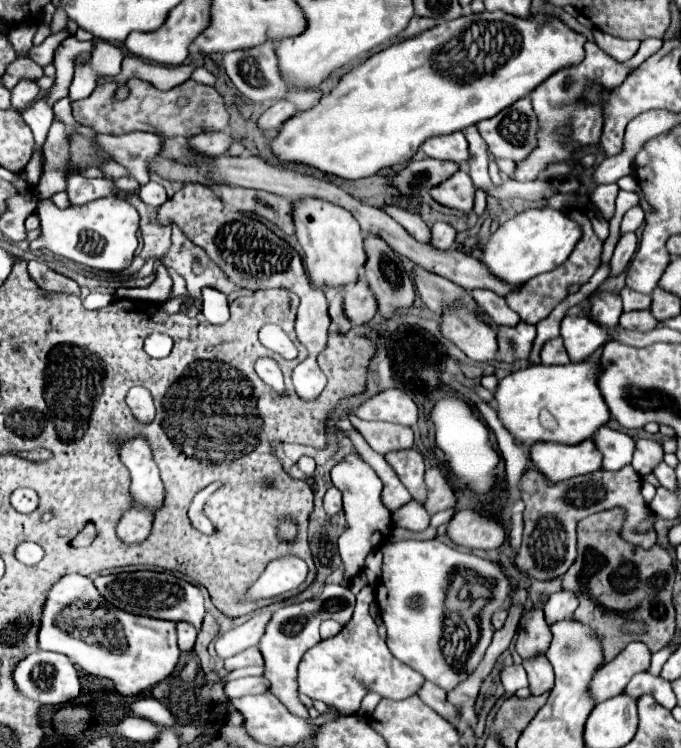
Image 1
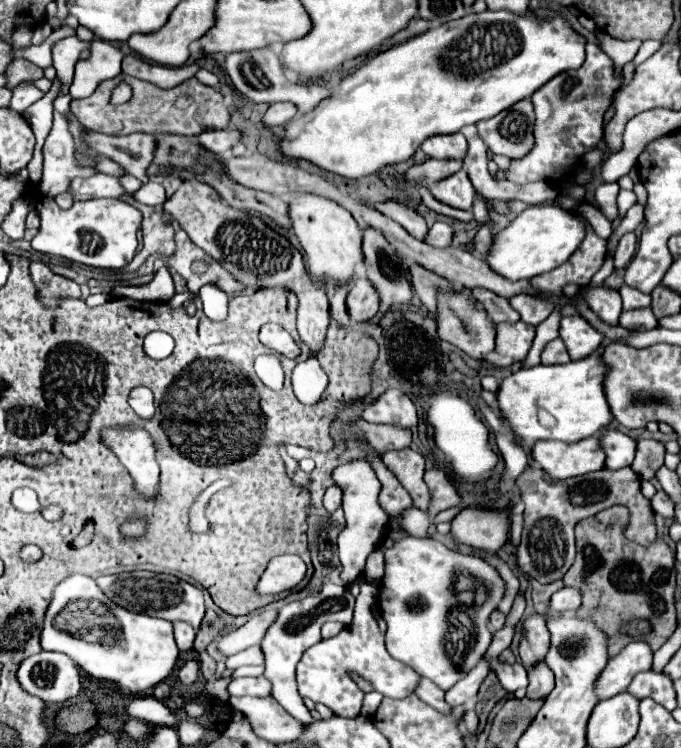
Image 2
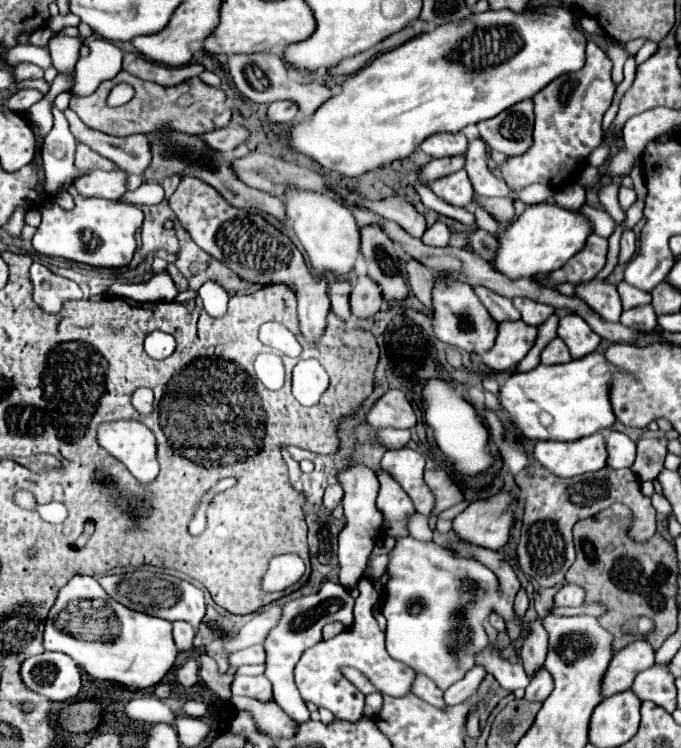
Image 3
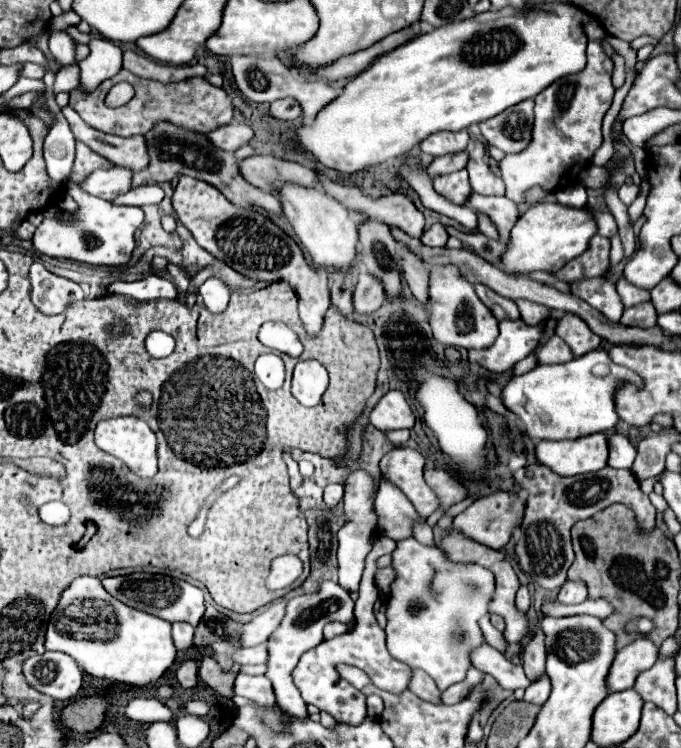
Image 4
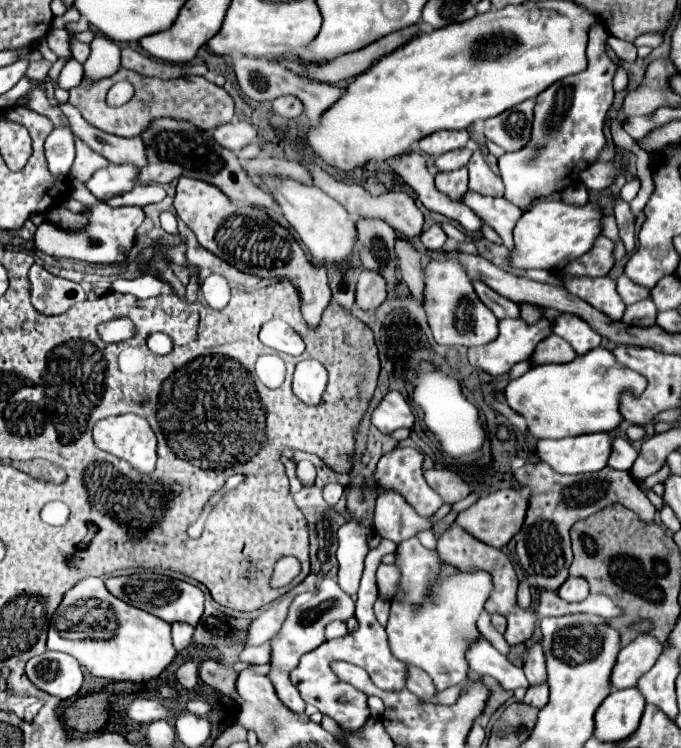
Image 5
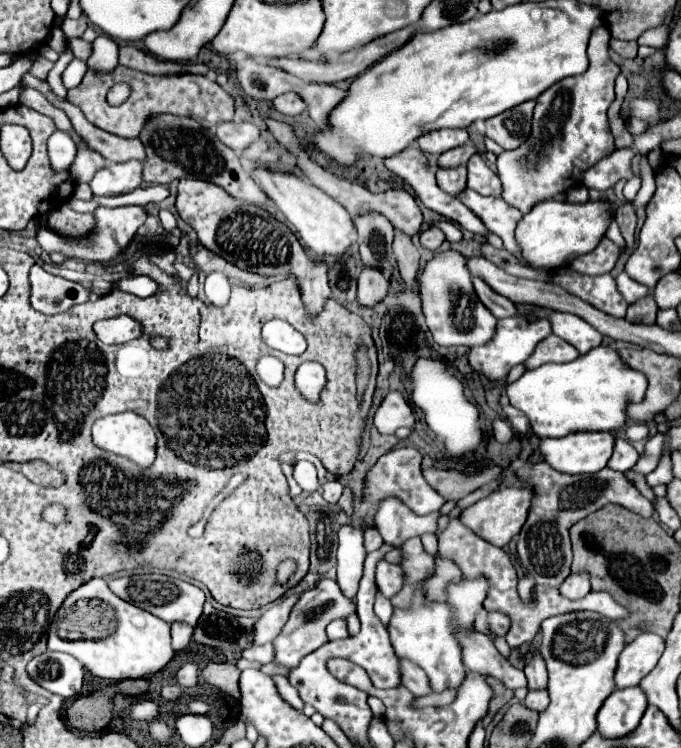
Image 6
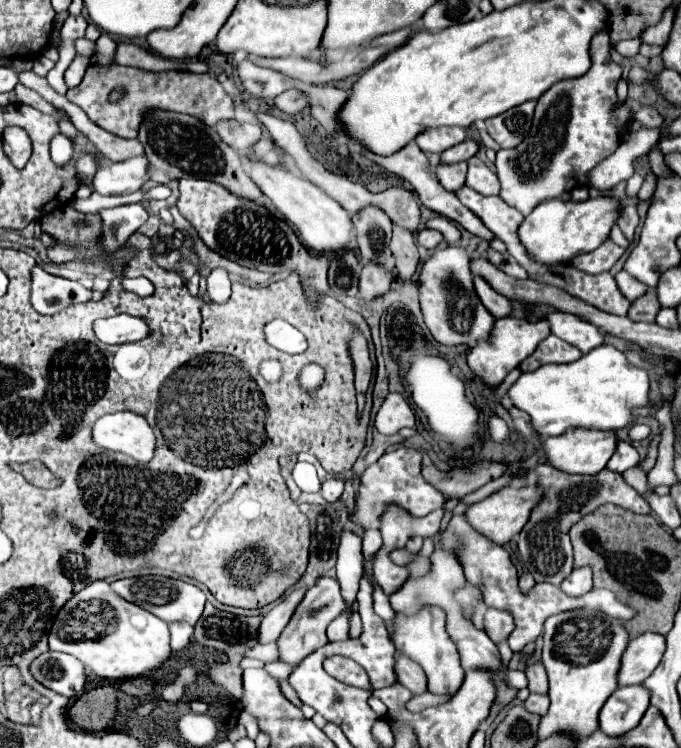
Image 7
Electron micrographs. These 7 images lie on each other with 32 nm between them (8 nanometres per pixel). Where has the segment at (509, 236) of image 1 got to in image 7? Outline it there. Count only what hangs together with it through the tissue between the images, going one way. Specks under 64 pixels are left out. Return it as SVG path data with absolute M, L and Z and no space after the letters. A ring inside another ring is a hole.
M606 194L588 198L584 202L554 198L538 204L534 212L524 218L518 236L534 260L542 264L568 262L584 252L596 250L602 242L606 242L618 216L620 216L620 200Z

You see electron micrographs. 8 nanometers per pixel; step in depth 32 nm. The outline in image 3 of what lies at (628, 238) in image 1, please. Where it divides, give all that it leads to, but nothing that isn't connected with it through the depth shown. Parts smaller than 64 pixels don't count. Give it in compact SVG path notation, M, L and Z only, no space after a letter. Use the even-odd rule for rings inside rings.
M624 228L622 240L620 240L620 264L626 264L634 252L636 252L636 236L632 230Z

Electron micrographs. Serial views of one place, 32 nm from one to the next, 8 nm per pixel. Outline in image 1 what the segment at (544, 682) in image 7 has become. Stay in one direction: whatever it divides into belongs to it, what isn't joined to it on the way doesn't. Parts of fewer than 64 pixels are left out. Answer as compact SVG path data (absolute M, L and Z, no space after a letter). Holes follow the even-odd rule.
M532 608L530 614L524 614L520 620L520 632L516 640L516 652L522 660L536 658L538 654L546 654L552 634L548 632L548 624L544 620L544 612L540 608Z

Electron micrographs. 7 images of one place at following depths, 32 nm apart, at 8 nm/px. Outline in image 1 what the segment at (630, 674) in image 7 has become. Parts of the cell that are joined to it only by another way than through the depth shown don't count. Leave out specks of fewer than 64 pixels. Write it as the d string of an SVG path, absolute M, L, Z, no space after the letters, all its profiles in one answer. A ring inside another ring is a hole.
M630 642L614 660L606 662L604 668L600 668L592 678L590 692L596 698L596 702L622 694L634 674L648 670L650 656L652 654L648 652L646 644Z

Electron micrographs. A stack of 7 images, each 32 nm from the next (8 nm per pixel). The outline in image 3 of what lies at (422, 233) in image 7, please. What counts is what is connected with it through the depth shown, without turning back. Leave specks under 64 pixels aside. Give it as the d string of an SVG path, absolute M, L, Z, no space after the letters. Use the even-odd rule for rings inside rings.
M436 222L434 226L430 226L422 236L422 242L428 246L446 246L448 240L450 240L450 228L442 222Z

